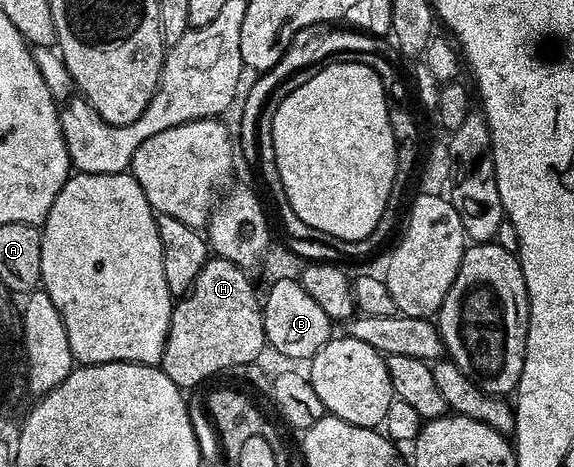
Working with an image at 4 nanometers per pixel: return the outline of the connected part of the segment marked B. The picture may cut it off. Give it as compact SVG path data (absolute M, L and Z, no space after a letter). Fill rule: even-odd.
M277 279L269 286L267 298L265 294L261 302L267 346L287 358L311 359L325 343L331 341L333 320L325 312L325 308L321 308L321 304L317 304L317 300L313 300L313 296L305 292L302 281Z

